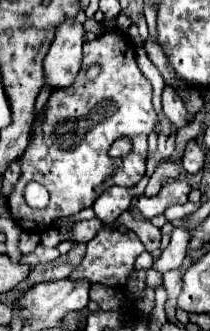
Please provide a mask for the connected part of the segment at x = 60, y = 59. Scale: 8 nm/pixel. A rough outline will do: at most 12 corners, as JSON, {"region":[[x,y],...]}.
{"region":[[66,18],[44,58],[46,82],[66,88],[80,70],[84,28]]}

